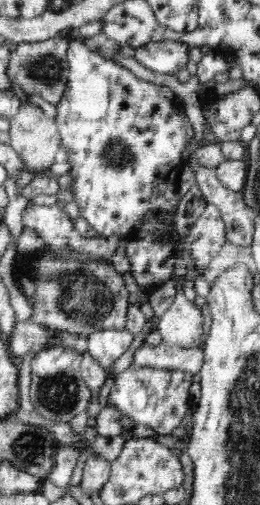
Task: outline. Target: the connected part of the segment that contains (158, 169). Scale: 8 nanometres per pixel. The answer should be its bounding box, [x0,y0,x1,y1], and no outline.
[55,37,195,237]

